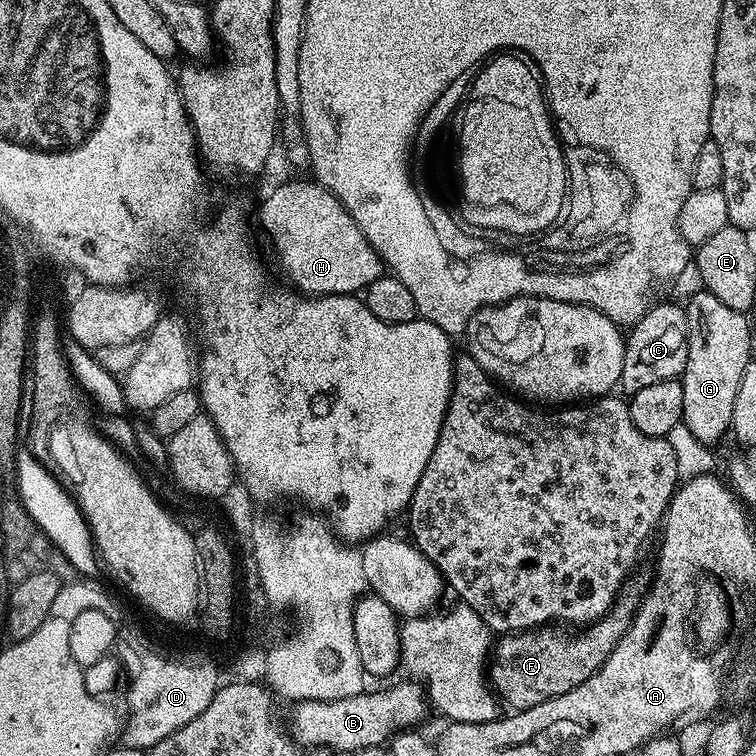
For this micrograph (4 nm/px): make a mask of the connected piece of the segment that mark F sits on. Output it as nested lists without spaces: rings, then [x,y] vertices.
[[[625,587],[602,619],[579,630],[541,626],[526,632],[501,635],[491,649],[490,663],[486,668],[492,691],[507,707],[509,704],[509,709],[523,710],[550,698],[558,698],[558,694],[566,694],[566,690],[574,690],[574,686],[582,686],[586,678],[603,666],[614,646],[618,646],[622,634],[626,634],[636,617],[641,599],[641,589]]]

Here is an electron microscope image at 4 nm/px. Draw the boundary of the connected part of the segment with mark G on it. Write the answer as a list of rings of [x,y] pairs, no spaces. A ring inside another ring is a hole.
[[[697,290],[692,301],[686,304],[688,314],[688,353],[684,375],[680,380],[682,386],[682,410],[684,418],[682,423],[698,438],[698,442],[709,446],[716,443],[725,435],[729,435],[734,414],[734,398],[738,395],[738,385],[742,383],[742,373],[746,366],[754,359],[752,352],[752,328],[748,325],[749,317],[738,310],[730,310],[723,302],[718,302],[714,294]]]

